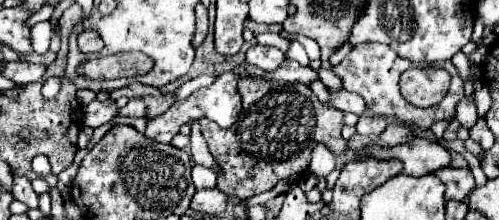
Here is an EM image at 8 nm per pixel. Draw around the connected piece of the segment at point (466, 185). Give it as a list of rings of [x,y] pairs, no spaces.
[[[447,167],[435,173],[447,187],[445,191],[445,199],[455,199],[455,201],[463,201],[469,191],[475,189],[475,179],[471,169],[455,169],[455,167]]]

